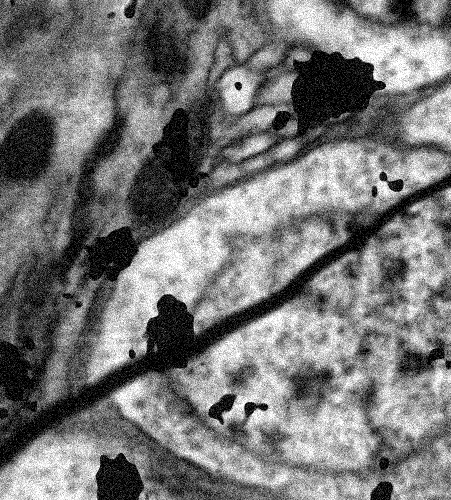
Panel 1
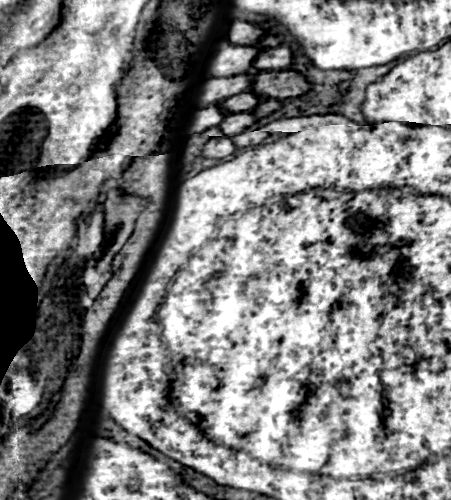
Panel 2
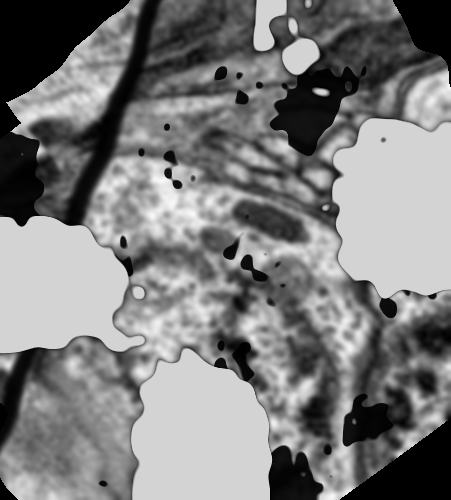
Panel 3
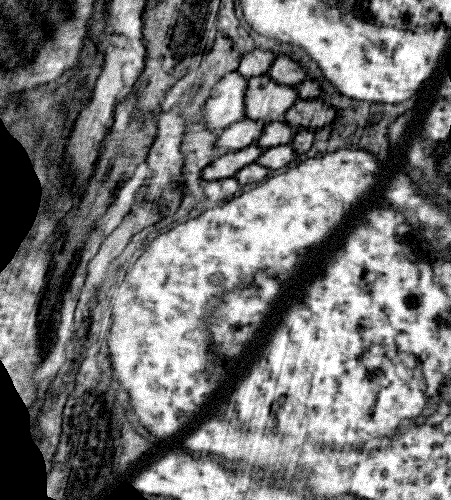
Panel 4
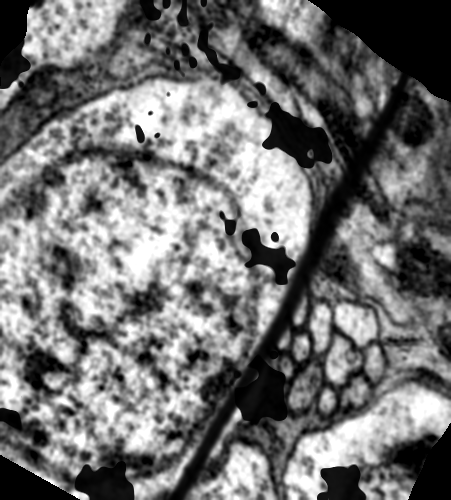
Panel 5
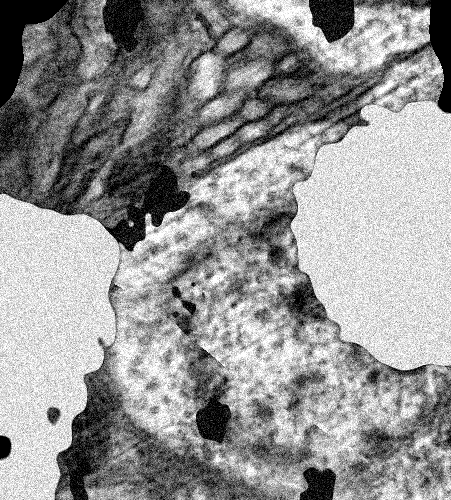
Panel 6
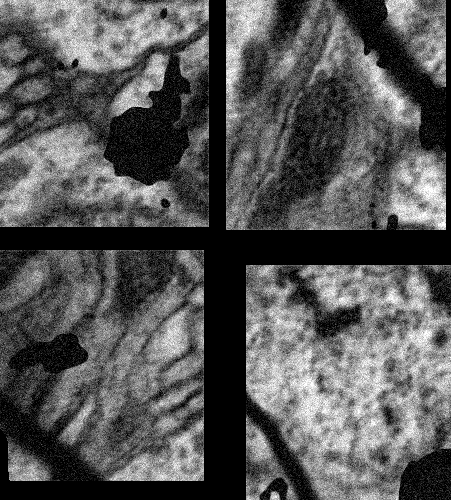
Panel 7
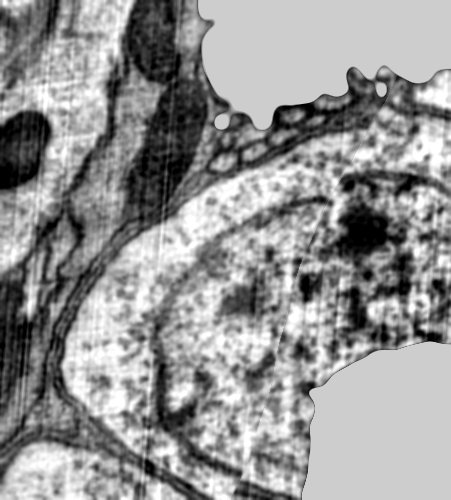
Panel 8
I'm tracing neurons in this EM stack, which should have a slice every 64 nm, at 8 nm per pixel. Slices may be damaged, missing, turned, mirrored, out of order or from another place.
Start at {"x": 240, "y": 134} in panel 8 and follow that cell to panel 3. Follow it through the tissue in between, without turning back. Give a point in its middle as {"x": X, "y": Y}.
{"x": 247, "y": 154}

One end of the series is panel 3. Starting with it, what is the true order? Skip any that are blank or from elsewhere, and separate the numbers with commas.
3, 7, 4, 6, 5, 1, 2, 8

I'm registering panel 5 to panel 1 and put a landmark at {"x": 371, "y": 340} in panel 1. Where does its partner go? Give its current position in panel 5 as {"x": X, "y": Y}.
{"x": 78, "y": 342}

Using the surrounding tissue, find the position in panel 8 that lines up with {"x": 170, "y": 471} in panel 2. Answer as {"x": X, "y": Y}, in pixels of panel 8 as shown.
{"x": 170, "y": 490}

